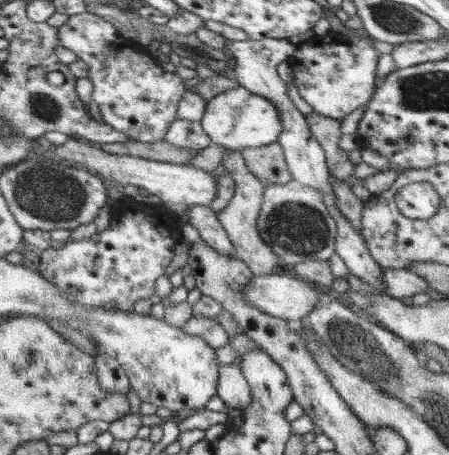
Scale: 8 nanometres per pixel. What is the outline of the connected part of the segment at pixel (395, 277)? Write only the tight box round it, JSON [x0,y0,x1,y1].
[381,268,433,300]

